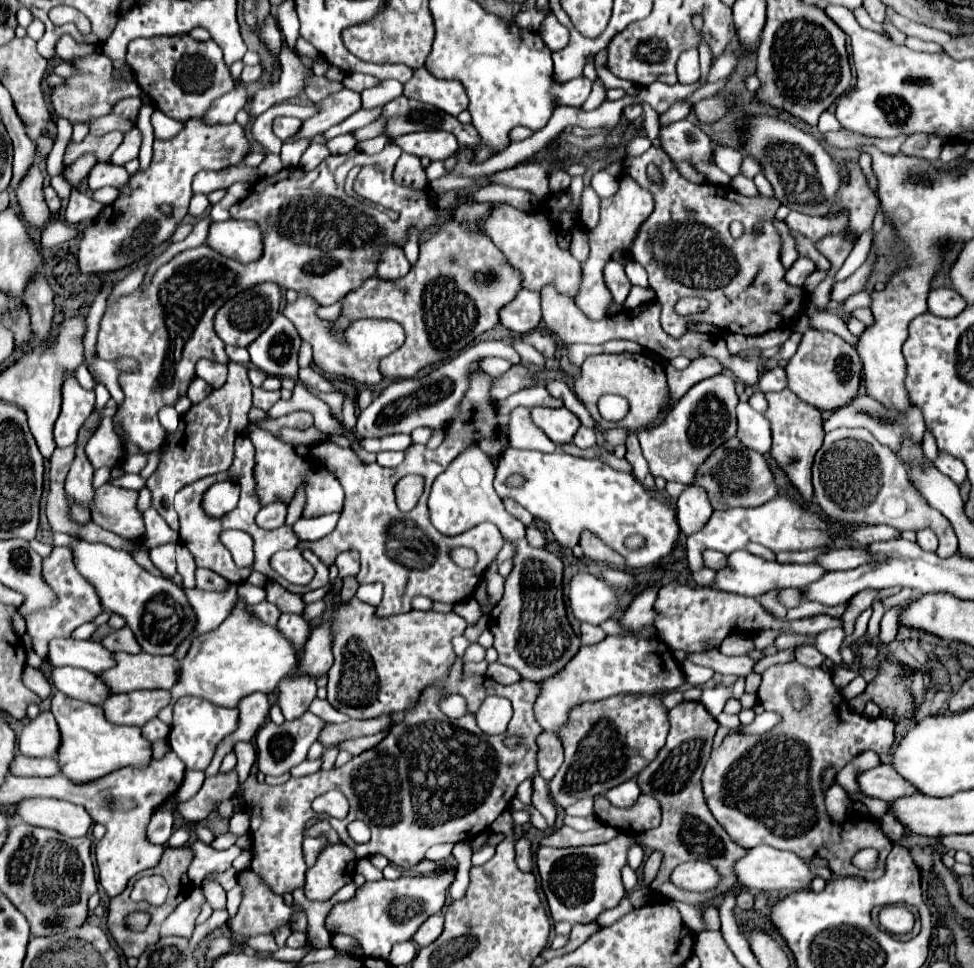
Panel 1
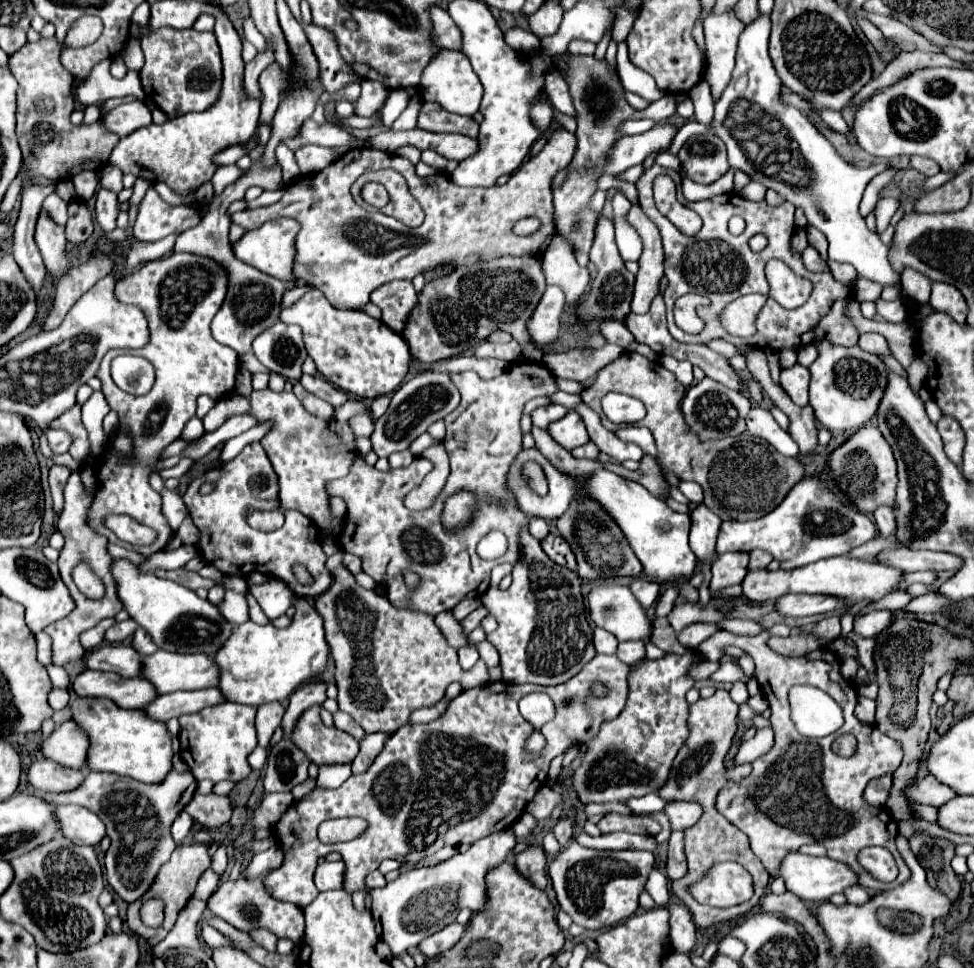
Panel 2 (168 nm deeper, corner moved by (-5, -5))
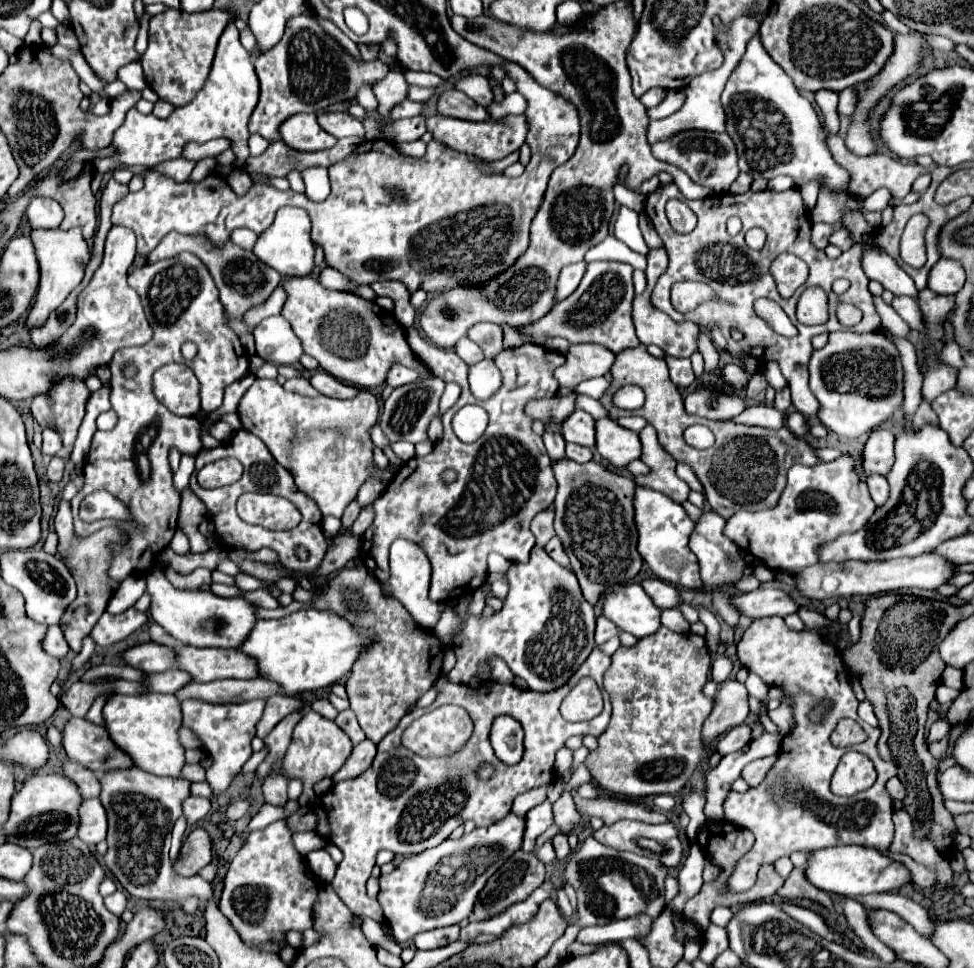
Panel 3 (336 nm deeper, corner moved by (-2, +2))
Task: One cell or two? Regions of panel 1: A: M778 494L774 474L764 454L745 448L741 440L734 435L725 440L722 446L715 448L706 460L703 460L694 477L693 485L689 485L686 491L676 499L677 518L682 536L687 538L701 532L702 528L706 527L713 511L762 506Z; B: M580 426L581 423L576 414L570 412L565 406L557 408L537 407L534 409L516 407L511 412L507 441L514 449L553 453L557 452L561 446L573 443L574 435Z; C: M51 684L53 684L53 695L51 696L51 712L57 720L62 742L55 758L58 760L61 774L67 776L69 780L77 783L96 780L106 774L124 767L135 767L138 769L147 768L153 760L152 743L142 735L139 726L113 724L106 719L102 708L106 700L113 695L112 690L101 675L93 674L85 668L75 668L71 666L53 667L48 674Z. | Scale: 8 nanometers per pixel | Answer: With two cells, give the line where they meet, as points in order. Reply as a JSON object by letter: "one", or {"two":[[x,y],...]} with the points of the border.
{"A":{"two":[[693,485],[699,486],[705,492],[705,496],[713,510]]},"B":{"two":[[530,409],[531,419],[560,447]]},"C":{"two":[[54,690],[61,691],[81,701],[101,705]]}}

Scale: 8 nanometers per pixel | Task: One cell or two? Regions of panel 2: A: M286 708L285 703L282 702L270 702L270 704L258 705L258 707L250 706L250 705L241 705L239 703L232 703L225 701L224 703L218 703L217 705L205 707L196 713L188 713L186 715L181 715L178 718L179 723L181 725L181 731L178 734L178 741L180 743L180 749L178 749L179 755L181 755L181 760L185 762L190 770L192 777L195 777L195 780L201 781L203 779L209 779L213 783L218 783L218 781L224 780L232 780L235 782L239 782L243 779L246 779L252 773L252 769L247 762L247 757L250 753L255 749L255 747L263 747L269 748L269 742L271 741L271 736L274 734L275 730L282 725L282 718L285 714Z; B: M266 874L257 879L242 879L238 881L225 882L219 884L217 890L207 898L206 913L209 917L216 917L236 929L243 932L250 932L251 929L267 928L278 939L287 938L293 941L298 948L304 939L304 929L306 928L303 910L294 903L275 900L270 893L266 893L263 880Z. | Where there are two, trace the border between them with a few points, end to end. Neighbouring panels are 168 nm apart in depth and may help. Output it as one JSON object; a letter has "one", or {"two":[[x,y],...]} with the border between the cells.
{"A":{"two":[[257,707],[253,723],[258,745]]},"B":"one"}

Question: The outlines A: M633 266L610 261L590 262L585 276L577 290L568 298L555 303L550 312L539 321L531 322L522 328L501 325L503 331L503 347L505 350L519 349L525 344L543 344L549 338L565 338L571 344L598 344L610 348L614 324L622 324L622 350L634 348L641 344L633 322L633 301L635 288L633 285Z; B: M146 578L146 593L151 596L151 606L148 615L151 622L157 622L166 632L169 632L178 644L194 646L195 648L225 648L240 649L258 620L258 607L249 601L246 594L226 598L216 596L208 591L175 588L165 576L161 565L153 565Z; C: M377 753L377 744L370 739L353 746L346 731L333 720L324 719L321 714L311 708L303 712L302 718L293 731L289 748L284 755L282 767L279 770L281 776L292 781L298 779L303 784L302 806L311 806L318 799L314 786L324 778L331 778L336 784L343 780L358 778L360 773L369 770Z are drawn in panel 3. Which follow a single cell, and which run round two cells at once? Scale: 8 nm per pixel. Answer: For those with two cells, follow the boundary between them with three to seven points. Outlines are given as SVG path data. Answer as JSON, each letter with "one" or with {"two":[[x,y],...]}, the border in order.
{"A":"one","B":"one","C":{"two":[[353,746],[345,762],[331,778]]}}

